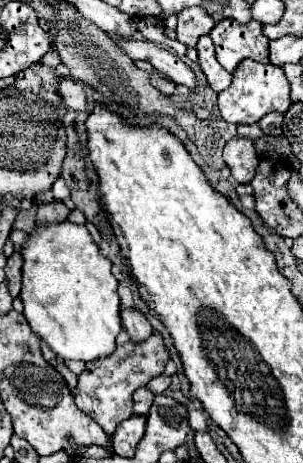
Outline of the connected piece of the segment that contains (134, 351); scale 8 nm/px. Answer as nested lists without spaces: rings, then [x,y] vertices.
[[[122,328],[122,332],[116,338],[114,352],[110,356],[88,362],[86,370],[78,376],[78,384],[72,392],[74,404],[84,414],[96,418],[96,422],[100,422],[102,430],[110,436],[122,420],[134,416],[134,408],[132,408],[134,390],[140,386],[146,386],[152,378],[160,376],[164,372],[168,358],[170,356],[168,356],[168,348],[164,344],[162,334],[154,332],[144,342],[132,342],[128,332]]]

